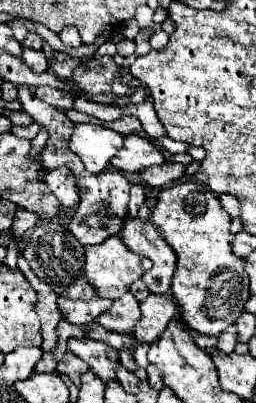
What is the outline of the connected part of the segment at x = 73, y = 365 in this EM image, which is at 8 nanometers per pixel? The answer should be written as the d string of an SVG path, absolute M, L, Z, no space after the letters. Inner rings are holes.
M66 352L58 364L58 370L60 370L60 374L66 374L76 386L80 386L80 378L88 370L88 364L84 360L80 360L78 356Z

